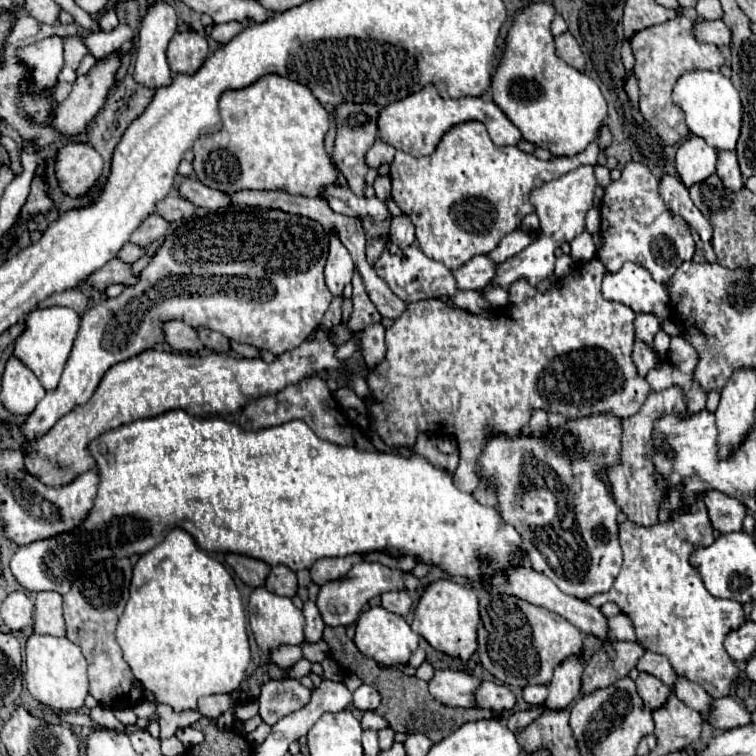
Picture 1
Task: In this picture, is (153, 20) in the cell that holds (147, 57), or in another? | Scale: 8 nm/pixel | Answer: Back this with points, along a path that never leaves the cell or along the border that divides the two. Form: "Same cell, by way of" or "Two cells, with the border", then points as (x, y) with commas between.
Same cell, by way of (144, 39)

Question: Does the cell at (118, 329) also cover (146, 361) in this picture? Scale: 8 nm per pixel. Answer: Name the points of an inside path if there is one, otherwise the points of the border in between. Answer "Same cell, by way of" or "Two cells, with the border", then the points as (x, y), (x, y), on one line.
Two cells, with the border (97, 388), (110, 367), (113, 367), (116, 363), (126, 361), (130, 357), (135, 357), (138, 353), (146, 351), (146, 349), (154, 348)

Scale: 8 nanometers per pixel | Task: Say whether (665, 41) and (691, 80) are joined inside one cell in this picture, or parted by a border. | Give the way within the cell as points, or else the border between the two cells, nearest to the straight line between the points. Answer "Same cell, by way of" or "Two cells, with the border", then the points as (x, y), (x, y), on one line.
Two cells, with the border (685, 119), (680, 108), (672, 103), (671, 94), (676, 84), (676, 79), (683, 72), (691, 71), (692, 69), (719, 72)

